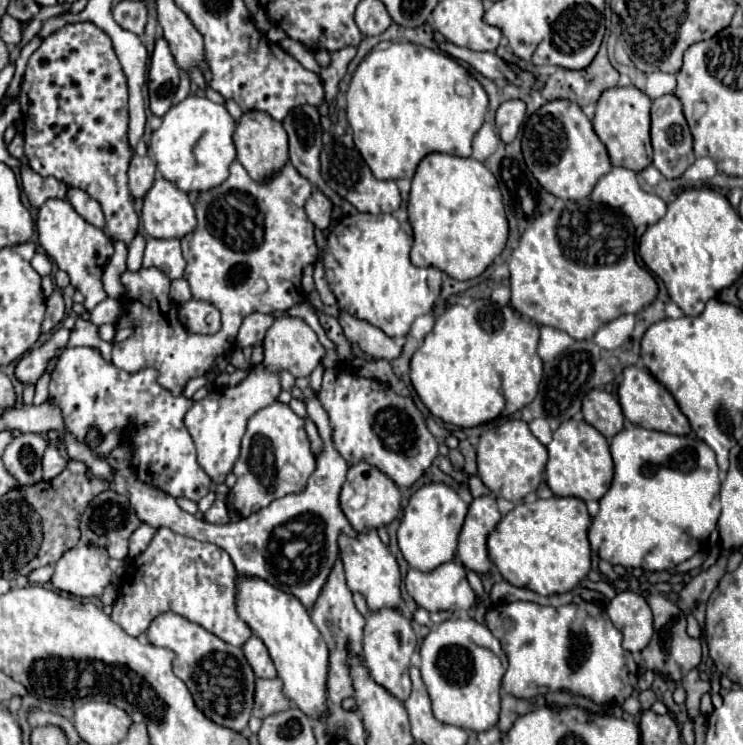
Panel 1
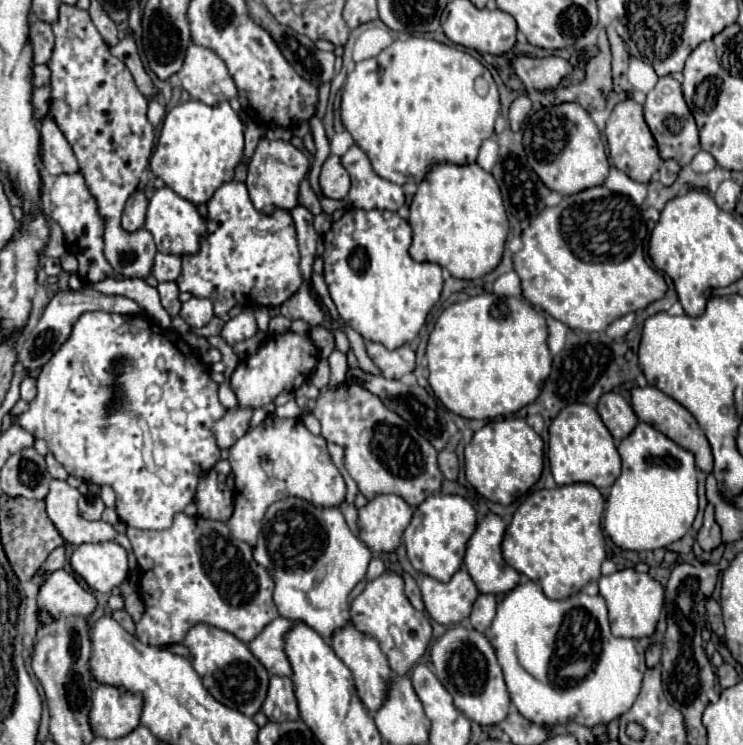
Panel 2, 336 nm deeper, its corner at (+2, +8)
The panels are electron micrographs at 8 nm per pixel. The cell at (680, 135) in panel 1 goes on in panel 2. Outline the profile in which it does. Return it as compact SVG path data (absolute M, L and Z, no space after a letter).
M661 77L657 85L649 91L647 101L643 105L645 121L657 141L657 149L661 159L677 159L679 165L689 165L691 159L701 151L699 147L699 131L695 125L695 119L683 99L681 85L673 77Z

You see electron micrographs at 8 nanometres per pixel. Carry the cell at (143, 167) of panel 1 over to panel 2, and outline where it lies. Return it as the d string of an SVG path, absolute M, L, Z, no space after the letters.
M137 189L137 191L127 199L127 205L125 205L125 211L123 211L121 225L123 225L127 231L139 229L139 227L145 223L147 205L149 205L149 201L147 201L145 191Z

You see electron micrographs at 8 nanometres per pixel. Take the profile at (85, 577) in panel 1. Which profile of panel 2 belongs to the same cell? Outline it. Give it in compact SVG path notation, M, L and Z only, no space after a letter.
M115 541L79 545L69 563L91 589L101 593L113 591L127 579L127 553Z

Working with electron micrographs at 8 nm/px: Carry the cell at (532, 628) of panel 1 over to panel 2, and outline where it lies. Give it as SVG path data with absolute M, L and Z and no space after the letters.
M527 581L525 585L517 585L515 589L511 589L503 601L499 603L497 607L497 615L493 619L493 625L485 631L487 639L493 643L493 649L497 651L497 659L503 667L503 673L505 673L505 683L507 683L507 689L509 689L509 695L511 695L511 701L513 705L517 707L517 711L529 719L531 723L535 725L555 725L555 723L567 723L567 721L575 721L579 725L587 725L587 727L593 727L593 725L599 725L599 723L609 723L617 717L621 717L625 711L629 711L629 707L633 705L633 701L637 699L639 695L639 689L641 689L641 679L643 679L643 673L647 671L645 667L645 647L647 647L647 639L623 639L623 637L615 637L611 635L609 631L609 621L607 621L607 605L605 605L605 599L601 595L597 597L589 597L585 593L575 593L567 599L549 599L545 597L545 593L541 591L541 587L533 581Z

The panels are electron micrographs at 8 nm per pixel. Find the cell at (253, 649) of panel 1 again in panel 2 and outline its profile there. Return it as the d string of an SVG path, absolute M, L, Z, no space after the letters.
M277 617L249 643L251 653L271 675L291 675L291 667L283 651L283 635L289 627L291 623L285 617Z

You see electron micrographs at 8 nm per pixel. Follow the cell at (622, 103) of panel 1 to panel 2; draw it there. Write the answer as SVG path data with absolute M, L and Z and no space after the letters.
M625 99L625 101L617 103L607 119L605 137L609 143L609 157L613 159L615 167L625 171L635 181L649 183L649 179L653 177L653 173L661 165L661 157L657 153L655 139L653 139L647 123L643 119L643 107L639 103L635 103L633 99Z

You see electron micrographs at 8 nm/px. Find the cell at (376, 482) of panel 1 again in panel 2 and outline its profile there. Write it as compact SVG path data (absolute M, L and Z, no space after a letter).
M377 495L359 509L359 539L379 553L393 551L411 521L411 507L397 495Z

